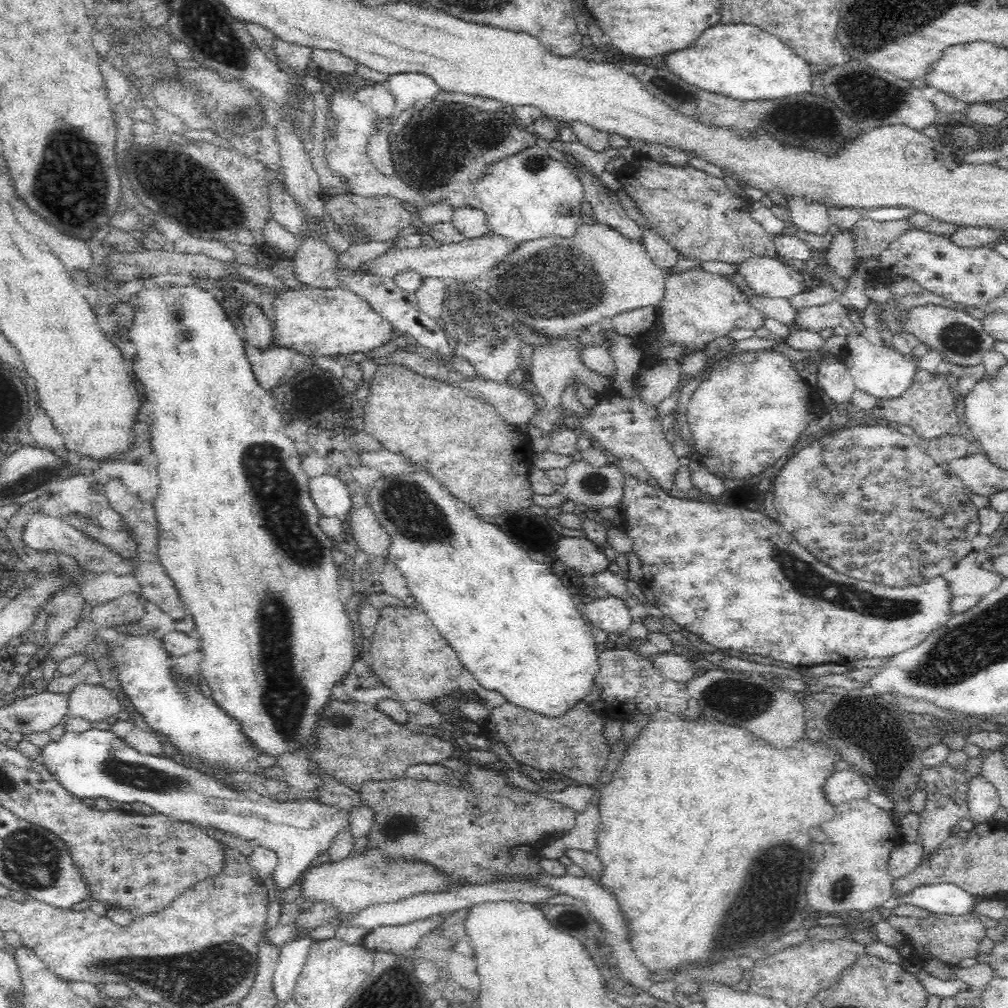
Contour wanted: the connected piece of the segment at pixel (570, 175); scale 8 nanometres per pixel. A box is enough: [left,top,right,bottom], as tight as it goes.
[475,145,584,245]

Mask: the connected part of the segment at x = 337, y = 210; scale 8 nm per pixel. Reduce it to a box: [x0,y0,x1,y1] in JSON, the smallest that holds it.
[324,192,416,241]

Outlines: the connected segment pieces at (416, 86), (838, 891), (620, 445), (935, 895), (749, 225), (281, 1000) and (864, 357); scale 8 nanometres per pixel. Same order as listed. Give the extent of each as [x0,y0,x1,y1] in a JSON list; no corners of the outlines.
[[385,73,441,112],[805,798,903,915],[580,396,680,492],[904,883,976,915],[615,152,775,268],[274,933,320,1007],[838,334,918,398]]

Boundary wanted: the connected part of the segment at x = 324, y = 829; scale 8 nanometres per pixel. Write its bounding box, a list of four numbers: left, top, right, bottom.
[37,728,349,890]

